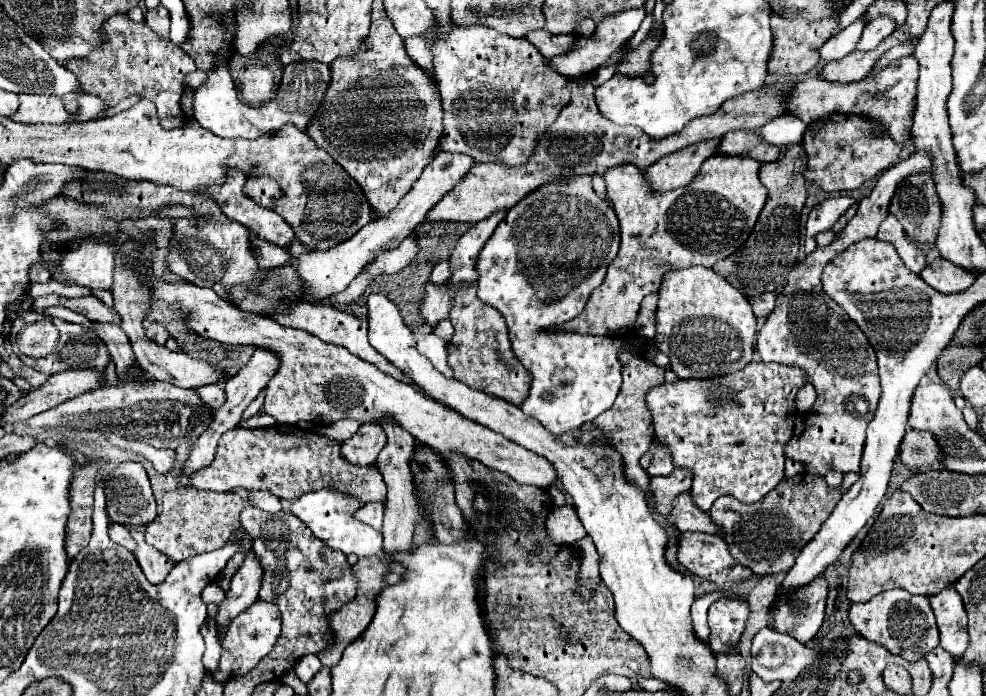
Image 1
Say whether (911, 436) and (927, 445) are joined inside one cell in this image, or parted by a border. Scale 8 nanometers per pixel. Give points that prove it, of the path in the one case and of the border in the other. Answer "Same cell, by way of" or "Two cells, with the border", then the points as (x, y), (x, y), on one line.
Same cell, by way of (919, 443)

